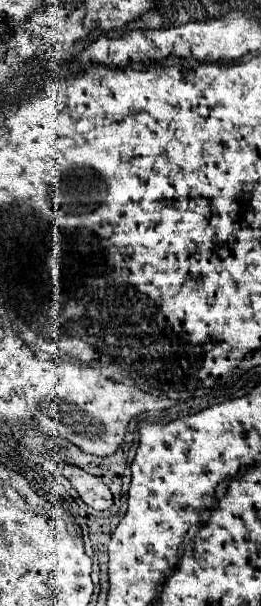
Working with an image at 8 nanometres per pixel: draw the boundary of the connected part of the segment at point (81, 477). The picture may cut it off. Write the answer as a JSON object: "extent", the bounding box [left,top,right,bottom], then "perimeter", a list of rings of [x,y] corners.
{"extent":[61,465,113,511],"perimeter":[[[67,465],[67,469],[69,471],[61,473],[61,477],[71,481],[71,485],[77,489],[77,493],[83,499],[85,505],[89,505],[95,511],[105,511],[105,509],[109,509],[113,505],[113,495],[109,491],[109,487],[103,485],[103,481],[95,479],[93,475],[85,473],[79,467]]]}

